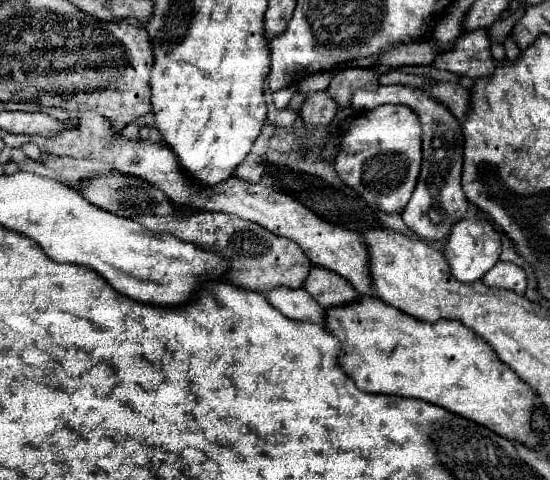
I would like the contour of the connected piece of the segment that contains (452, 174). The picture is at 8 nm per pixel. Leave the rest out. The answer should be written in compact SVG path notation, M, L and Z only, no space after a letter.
M387 85L373 91L375 95L387 91L387 99L383 103L401 103L411 107L423 127L423 165L421 175L417 181L417 187L413 191L411 201L407 203L403 211L403 221L409 229L413 229L419 237L425 241L443 239L449 235L451 225L455 221L461 221L467 215L469 201L465 199L465 193L461 189L461 167L463 167L463 143L461 139L461 123L453 117L453 113L427 95L421 87L401 87L401 85Z

